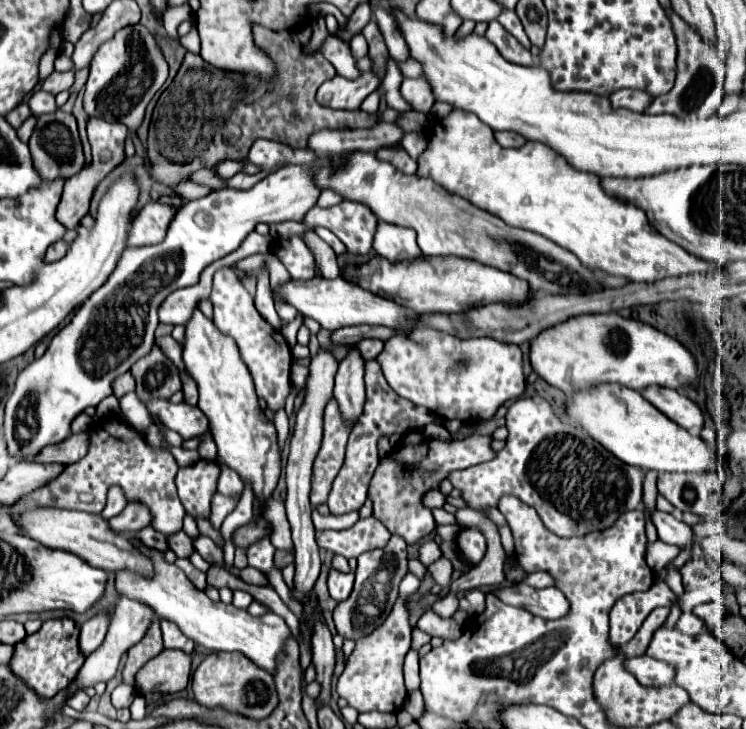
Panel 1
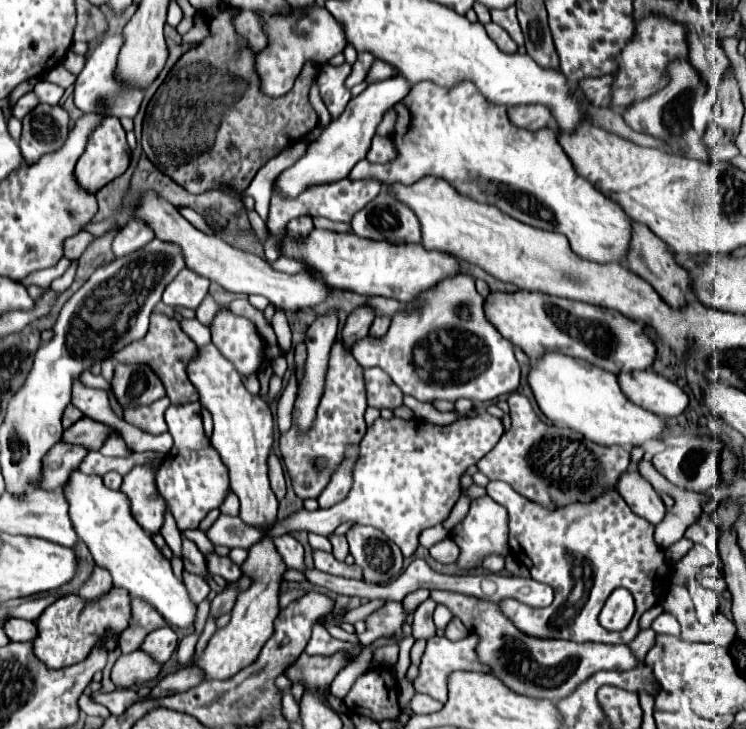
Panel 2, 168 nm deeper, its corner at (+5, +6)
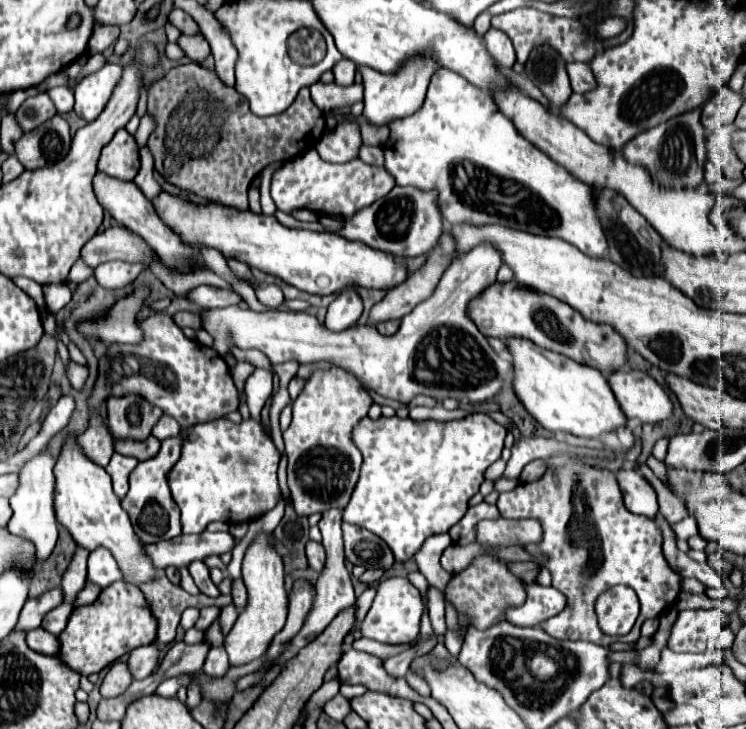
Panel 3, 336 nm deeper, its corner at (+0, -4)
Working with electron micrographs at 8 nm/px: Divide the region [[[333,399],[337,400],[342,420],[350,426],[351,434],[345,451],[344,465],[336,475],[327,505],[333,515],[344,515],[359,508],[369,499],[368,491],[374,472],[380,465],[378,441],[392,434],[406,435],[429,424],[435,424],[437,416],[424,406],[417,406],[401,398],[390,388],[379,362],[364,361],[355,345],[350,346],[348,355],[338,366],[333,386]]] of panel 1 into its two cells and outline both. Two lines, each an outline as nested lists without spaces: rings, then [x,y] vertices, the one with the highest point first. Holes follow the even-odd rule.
[[[355,345],[350,346],[348,355],[338,366],[333,386],[333,399],[337,400],[342,420],[348,426],[357,423],[365,405],[364,383],[365,361],[357,352]]]
[[[375,359],[365,361],[364,370],[365,383],[365,405],[363,412],[355,425],[350,426],[351,434],[345,451],[344,465],[336,475],[327,505],[329,512],[333,515],[344,515],[353,510],[359,511],[359,508],[369,499],[368,491],[370,481],[374,472],[380,465],[381,458],[378,451],[378,441],[384,436],[392,434],[406,435],[409,432],[416,432],[429,424],[435,424],[437,416],[432,414],[424,406],[417,406],[401,398],[390,388],[379,362]]]

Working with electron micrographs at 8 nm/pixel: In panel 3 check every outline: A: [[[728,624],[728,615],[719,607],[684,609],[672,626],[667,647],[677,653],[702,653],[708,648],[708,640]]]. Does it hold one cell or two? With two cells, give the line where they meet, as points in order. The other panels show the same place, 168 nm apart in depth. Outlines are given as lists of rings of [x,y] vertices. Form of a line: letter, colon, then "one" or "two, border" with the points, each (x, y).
A: one

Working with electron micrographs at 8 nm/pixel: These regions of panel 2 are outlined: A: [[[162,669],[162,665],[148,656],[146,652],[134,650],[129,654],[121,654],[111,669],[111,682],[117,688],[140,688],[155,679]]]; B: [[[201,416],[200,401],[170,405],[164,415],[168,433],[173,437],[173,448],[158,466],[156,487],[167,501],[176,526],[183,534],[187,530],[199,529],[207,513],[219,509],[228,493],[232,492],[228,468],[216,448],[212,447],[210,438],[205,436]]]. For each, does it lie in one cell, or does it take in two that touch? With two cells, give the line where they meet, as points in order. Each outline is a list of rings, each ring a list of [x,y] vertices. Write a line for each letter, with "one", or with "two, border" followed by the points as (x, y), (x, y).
A: one
B: one

